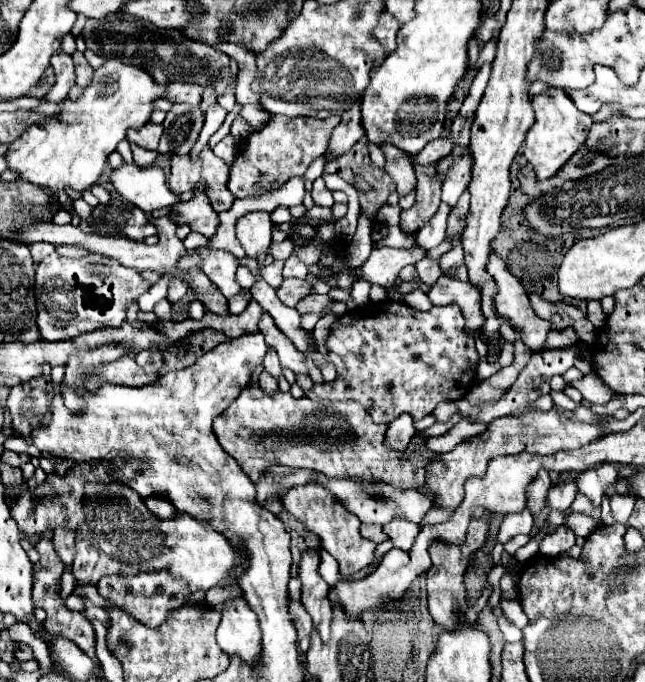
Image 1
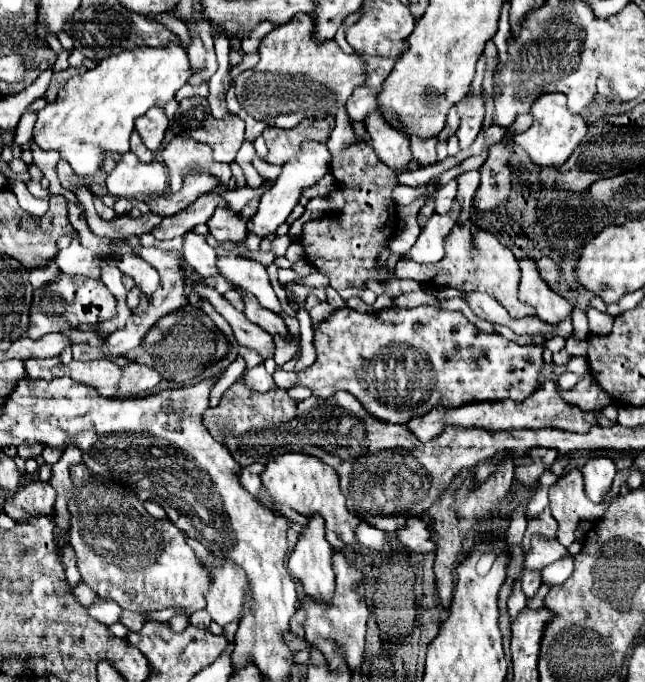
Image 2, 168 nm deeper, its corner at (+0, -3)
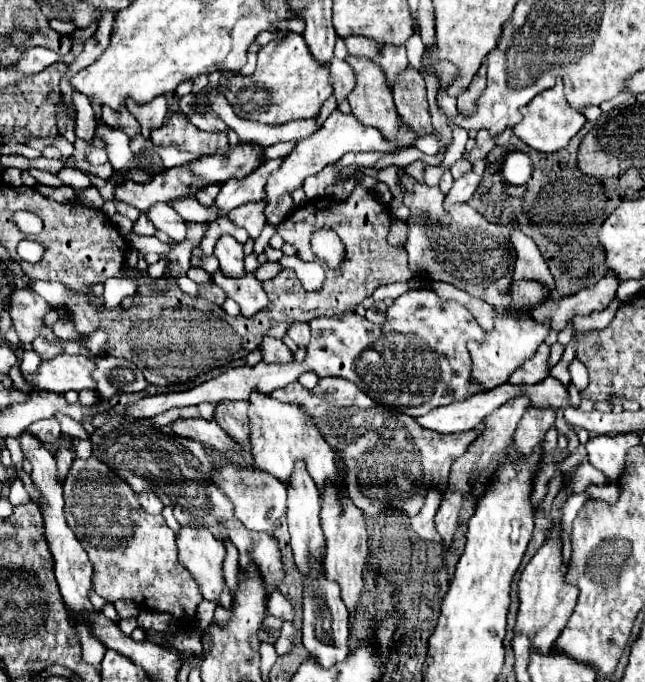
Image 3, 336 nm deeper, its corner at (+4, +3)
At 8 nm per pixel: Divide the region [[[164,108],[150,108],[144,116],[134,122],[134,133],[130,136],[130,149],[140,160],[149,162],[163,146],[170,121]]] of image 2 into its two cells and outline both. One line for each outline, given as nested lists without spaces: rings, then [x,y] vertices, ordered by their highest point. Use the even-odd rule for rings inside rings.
[[[150,108],[144,116],[138,117],[134,122],[134,131],[139,133],[143,144],[156,153],[162,148],[164,137],[170,127],[169,118],[163,109]]]
[[[134,131],[130,136],[130,149],[140,160],[149,162],[156,158],[156,152],[149,150],[138,132]]]

